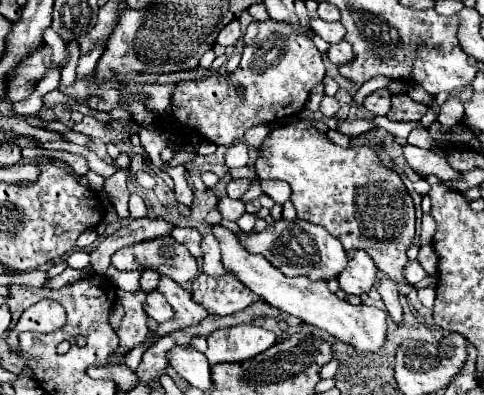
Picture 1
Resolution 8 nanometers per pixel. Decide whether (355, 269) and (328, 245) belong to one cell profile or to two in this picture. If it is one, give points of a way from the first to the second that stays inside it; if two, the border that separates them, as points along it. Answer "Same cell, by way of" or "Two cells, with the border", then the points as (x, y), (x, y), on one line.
Two cells, with the border (336, 279), (338, 277), (338, 274), (340, 274), (340, 272), (346, 267), (348, 261), (348, 257), (346, 254), (347, 251)

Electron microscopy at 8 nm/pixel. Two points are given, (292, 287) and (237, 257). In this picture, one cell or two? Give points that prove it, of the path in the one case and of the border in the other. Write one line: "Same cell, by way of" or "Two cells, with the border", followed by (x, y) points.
Same cell, by way of (262, 281)

